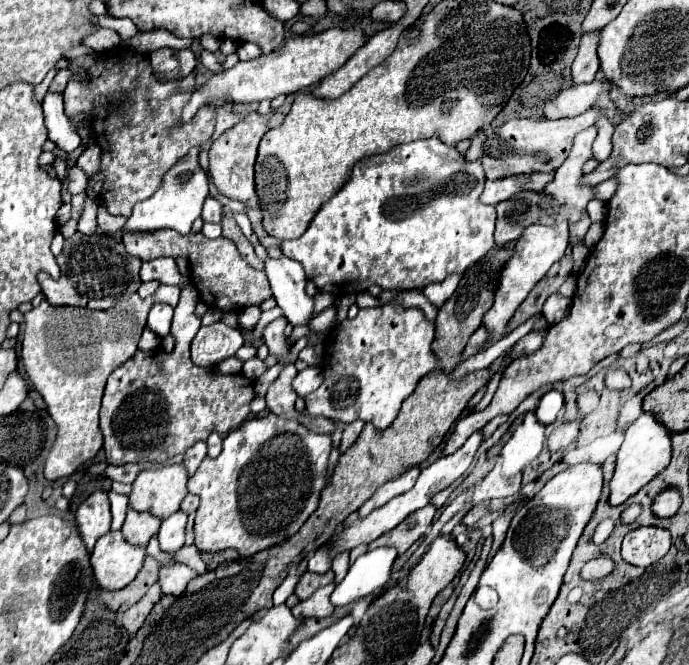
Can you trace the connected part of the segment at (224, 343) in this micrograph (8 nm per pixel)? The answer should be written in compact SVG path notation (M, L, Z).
M222 322L202 326L194 337L190 354L192 362L200 367L212 367L234 356L244 344L241 332Z

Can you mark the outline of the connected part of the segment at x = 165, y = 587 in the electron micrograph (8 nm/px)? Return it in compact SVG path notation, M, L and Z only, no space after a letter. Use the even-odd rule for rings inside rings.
M174 564L174 566L164 566L160 568L160 586L162 586L162 594L172 594L172 596L180 596L184 592L184 588L188 586L188 582L194 578L196 574L186 566L186 564Z

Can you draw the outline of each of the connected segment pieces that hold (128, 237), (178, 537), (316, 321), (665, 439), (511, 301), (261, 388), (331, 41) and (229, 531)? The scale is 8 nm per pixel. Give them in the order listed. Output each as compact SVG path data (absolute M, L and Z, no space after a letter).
M156 230L156 234L122 234L122 242L128 254L140 260L154 260L161 256L188 258L190 282L196 286L200 300L208 308L218 308L224 312L240 312L248 306L260 306L262 311L266 311L277 305L270 290L266 272L248 266L242 260L234 242L228 238L220 236L216 240L210 240L202 232L198 234L190 232L182 236L182 234L176 234L176 230Z
M178 510L170 518L166 518L160 526L160 548L164 552L178 552L184 546L184 536L186 536L186 514Z
M329 306L315 316L308 324L313 333L327 333L334 327L336 321L336 308Z
M648 412L640 414L626 430L624 442L616 454L616 468L610 480L610 496L608 504L618 506L626 502L632 494L636 494L644 484L648 484L660 470L664 470L670 462L670 432Z
M556 222L552 226L532 224L514 242L514 256L506 262L506 268L502 272L502 278L500 278L500 284L498 284L498 290L496 290L494 306L486 312L486 318L484 318L484 326L492 332L490 344L504 336L506 324L512 318L512 314L516 312L516 308L520 306L520 302L524 302L528 292L550 270L550 266L564 256L566 248L568 248L568 222Z
M276 364L255 381L254 390L257 396L265 397L269 386L276 380L282 370L282 364Z
M330 28L316 36L292 38L282 48L272 50L270 54L262 54L254 60L246 60L246 62L238 60L236 66L210 76L210 80L206 80L200 88L196 88L192 92L190 100L186 102L186 106L180 112L178 124L192 120L194 114L202 106L226 104L228 100L232 100L234 104L252 104L252 102L260 102L264 98L272 100L280 94L294 94L298 90L304 90L308 86L320 82L324 76L332 74L332 70L338 70L340 64L344 64L364 42L366 42L366 38L360 30Z
M272 412L262 414L262 416L256 416L256 418L248 418L242 426L238 426L236 430L232 430L230 434L226 434L224 436L224 450L222 450L222 454L218 458L206 456L202 460L202 464L198 466L196 474L188 478L188 492L200 496L200 508L196 510L196 524L194 524L194 534L196 534L194 544L196 544L196 548L202 550L202 552L220 552L220 550L226 550L226 548L234 548L242 558L250 558L256 552L262 552L262 550L266 550L270 546L276 546L276 544L288 540L290 536L294 536L300 530L300 526L308 520L308 516L318 508L320 492L328 484L326 472L328 472L328 456L330 456L330 450L332 450L332 440L330 440L328 434L314 434L308 428L304 428L302 424L298 424L296 420L276 418Z

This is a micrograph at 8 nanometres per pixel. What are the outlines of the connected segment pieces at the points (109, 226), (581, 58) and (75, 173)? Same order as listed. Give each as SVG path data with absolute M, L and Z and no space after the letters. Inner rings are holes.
M100 202L100 204L98 204L98 212L96 212L96 220L98 220L100 230L120 234L120 230L122 230L126 218L122 218L122 216L112 216L112 214L108 212L108 208Z
M592 34L592 38L582 38L580 48L578 48L578 56L572 64L572 82L592 82L596 78L596 72L600 68L598 64L598 54L596 54L596 46L598 46L598 34Z
M74 166L74 168L68 170L68 190L72 194L84 192L88 188L88 184L90 184L90 178L88 178L88 174L82 168Z

